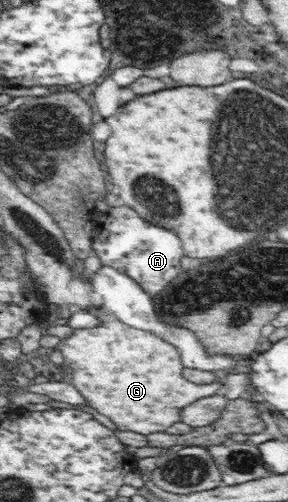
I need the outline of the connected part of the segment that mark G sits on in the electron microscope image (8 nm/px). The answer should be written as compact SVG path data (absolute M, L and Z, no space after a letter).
M102 307L90 310L100 325L89 329L77 329L67 338L61 339L56 345L64 355L64 363L72 369L68 382L79 390L90 407L95 408L101 415L108 417L121 431L133 431L141 435L165 432L167 427L181 421L181 409L185 405L204 397L215 395L223 386L221 380L211 384L197 385L181 376L184 365L178 350L152 331L137 329L119 322L114 315L107 314Z

